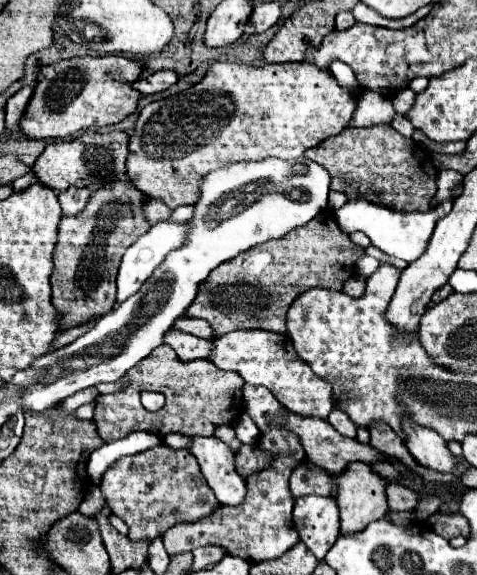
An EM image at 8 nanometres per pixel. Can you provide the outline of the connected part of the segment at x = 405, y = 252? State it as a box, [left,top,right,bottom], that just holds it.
[335,199,453,263]

